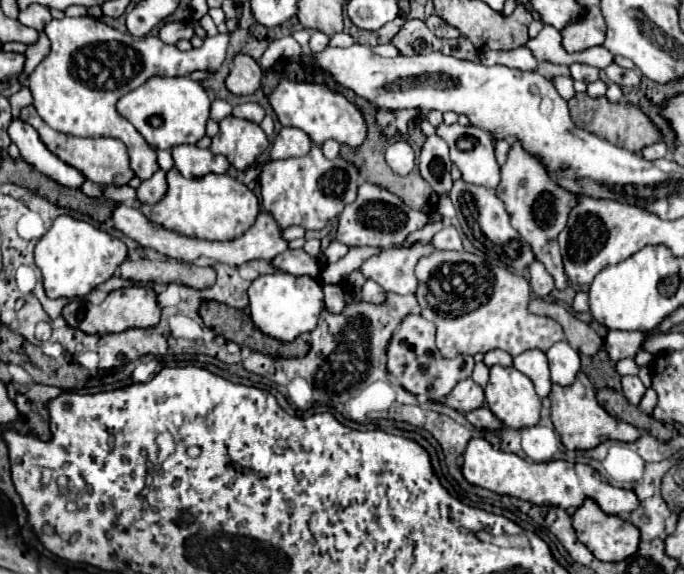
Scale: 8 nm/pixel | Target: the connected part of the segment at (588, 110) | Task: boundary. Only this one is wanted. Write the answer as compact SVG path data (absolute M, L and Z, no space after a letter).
M585 92L583 94L575 94L569 100L569 110L571 110L571 118L573 122L583 128L589 130L593 134L597 134L599 138L609 140L615 146L627 148L631 152L641 152L645 146L651 146L655 142L661 142L661 134L659 130L649 122L649 118L635 106L625 104L625 102L607 102L607 98L589 98Z

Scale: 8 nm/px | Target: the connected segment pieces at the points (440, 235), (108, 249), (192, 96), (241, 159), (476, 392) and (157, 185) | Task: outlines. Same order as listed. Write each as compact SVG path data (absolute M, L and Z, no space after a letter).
M445 226L441 232L437 232L431 238L431 244L439 250L463 250L461 246L461 236L453 226Z
M59 216L35 246L35 264L43 274L45 292L49 298L87 296L95 286L109 280L125 260L127 246L119 238L71 216Z
M149 78L143 86L131 90L117 102L119 114L127 118L135 130L159 150L171 150L179 144L195 144L205 136L211 100L205 88L191 78Z
M227 116L219 122L219 132L213 136L209 150L227 156L233 168L245 172L267 146L267 134L259 124Z
M471 378L461 380L447 396L445 404L459 410L459 412L473 412L477 408L481 408L485 402L485 394L483 388L477 386Z
M159 170L149 180L143 180L137 188L137 200L143 204L155 204L167 194L167 172Z

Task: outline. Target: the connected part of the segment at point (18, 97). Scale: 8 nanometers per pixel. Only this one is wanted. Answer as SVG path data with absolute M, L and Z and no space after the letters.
M23 88L23 90L19 90L17 94L13 94L9 100L11 100L13 116L17 116L17 118L19 118L19 112L21 112L25 106L29 106L29 104L31 104L31 92L29 92L27 88Z

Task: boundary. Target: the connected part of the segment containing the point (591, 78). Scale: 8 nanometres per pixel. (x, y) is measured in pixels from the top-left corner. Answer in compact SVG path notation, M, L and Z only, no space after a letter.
M571 64L571 78L581 80L585 84L599 80L599 68L587 66L587 64Z

